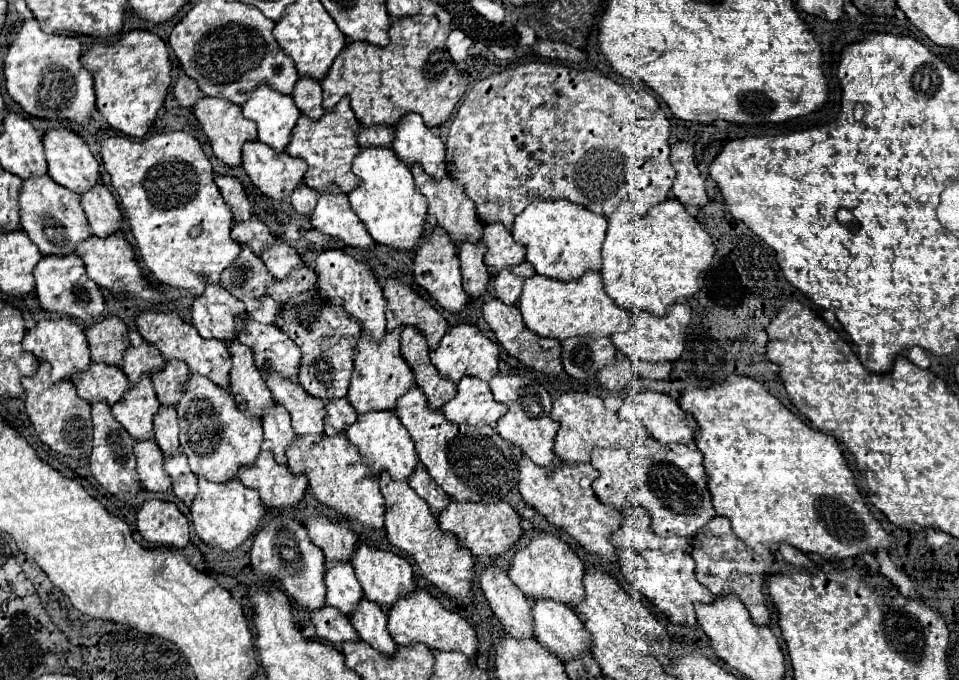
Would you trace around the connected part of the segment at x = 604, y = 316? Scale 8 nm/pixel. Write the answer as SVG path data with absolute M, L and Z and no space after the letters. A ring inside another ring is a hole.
M596 270L584 272L574 282L562 282L556 278L534 274L528 280L524 280L518 304L520 304L524 324L532 332L548 338L558 338L558 340L564 340L568 336L580 336L580 334L612 336L614 332L626 332L630 326L628 324L630 312L610 300L610 296L604 292L602 276Z

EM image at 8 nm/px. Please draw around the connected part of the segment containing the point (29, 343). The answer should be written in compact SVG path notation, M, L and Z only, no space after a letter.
M66 316L60 318L42 318L36 322L36 326L32 330L26 332L22 346L36 354L38 360L46 360L52 366L52 380L64 380L70 378L76 370L86 370L90 366L90 352L88 352L88 342L84 336L84 330Z

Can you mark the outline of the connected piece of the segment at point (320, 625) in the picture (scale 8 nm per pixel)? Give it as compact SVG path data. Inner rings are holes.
M328 604L318 608L318 610L312 610L310 612L310 620L316 626L316 634L322 640L340 644L340 642L356 640L358 638L358 632L350 624L348 616L344 616L338 608L332 608Z

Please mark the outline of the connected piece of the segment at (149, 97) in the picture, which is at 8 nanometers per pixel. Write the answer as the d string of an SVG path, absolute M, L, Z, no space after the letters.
M148 30L124 32L120 42L96 42L82 54L84 68L94 76L96 110L106 122L130 138L142 138L154 124L172 84L170 58L164 40Z

